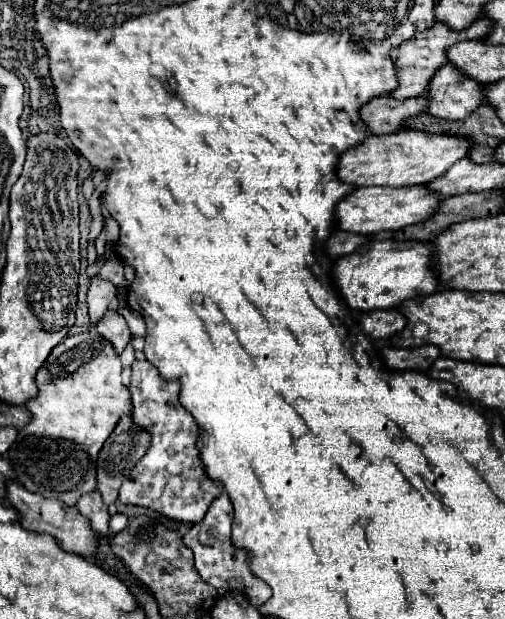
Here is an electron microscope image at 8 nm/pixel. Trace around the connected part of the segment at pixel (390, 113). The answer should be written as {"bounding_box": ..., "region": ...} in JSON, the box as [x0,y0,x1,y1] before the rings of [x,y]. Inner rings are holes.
{"bounding_box":[359,96,423,136],"region":[[[379,96],[359,108],[359,118],[371,130],[371,134],[383,136],[401,130],[401,122],[405,118],[421,112],[423,112],[423,98],[395,100],[389,96]]]}

